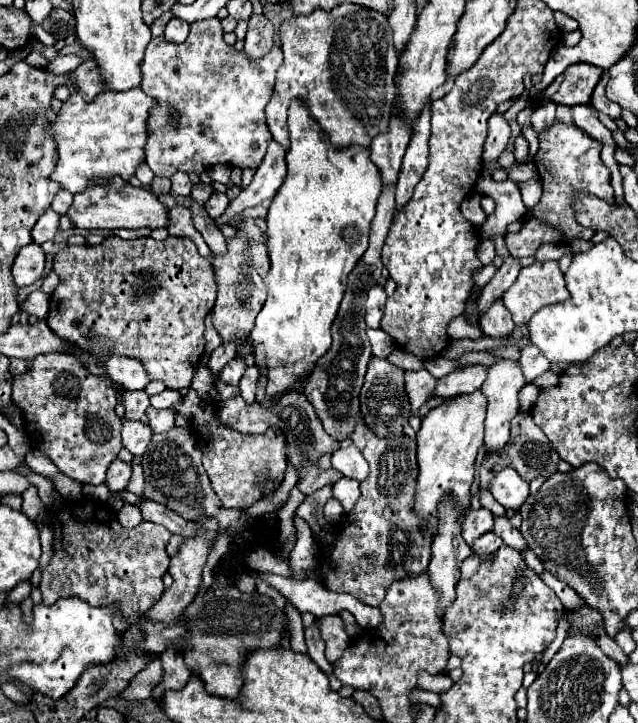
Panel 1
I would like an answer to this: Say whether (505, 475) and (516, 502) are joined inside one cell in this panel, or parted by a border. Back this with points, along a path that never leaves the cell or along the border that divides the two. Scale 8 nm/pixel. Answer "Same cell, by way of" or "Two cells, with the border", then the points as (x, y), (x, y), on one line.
Same cell, by way of (511, 489)

